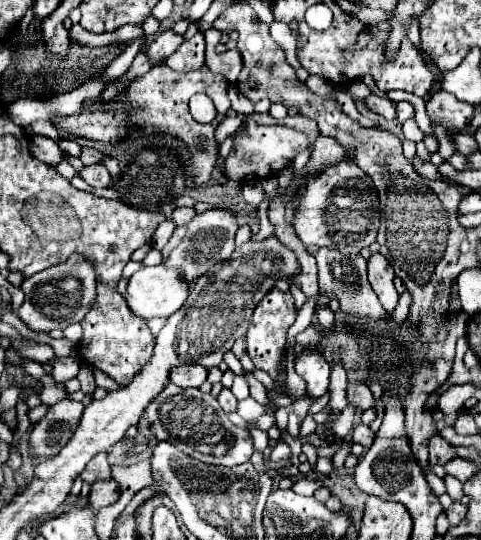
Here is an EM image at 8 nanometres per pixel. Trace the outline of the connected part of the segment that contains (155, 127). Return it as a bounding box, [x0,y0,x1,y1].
[117,66,231,184]

